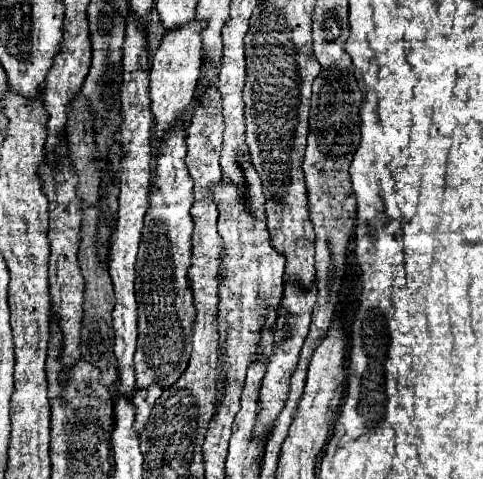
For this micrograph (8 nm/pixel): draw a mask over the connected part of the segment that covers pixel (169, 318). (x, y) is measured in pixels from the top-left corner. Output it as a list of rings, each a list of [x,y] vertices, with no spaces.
[[[182,121],[174,127],[172,133],[164,139],[164,145],[158,151],[156,163],[156,181],[150,191],[150,207],[144,217],[142,241],[136,259],[136,301],[138,301],[138,341],[134,353],[134,371],[136,371],[136,387],[144,389],[152,383],[160,383],[162,389],[170,387],[178,381],[178,377],[186,371],[192,351],[192,321],[196,317],[196,309],[192,303],[192,289],[186,277],[186,269],[190,267],[190,237],[192,237],[192,217],[190,207],[194,203],[192,197],[192,177],[186,169],[186,139]]]

